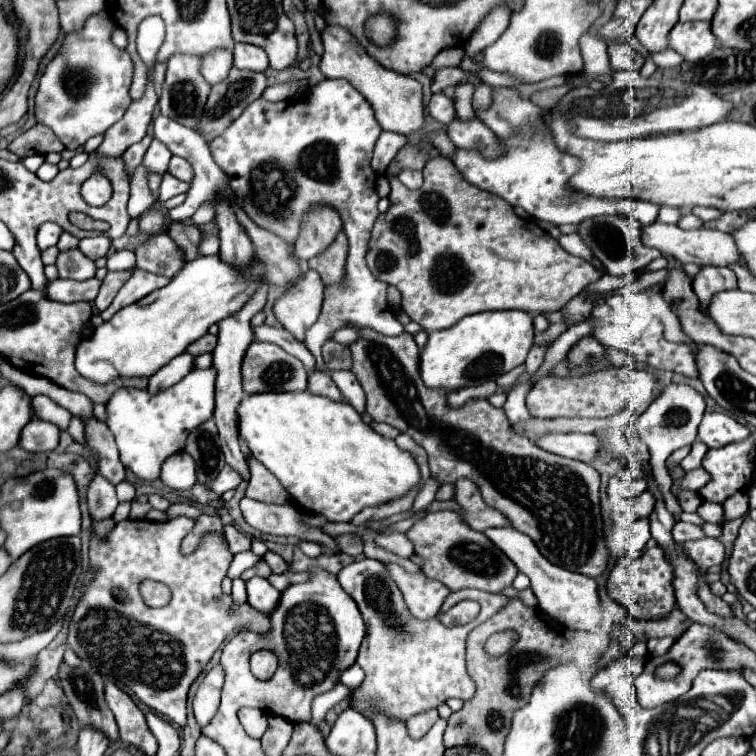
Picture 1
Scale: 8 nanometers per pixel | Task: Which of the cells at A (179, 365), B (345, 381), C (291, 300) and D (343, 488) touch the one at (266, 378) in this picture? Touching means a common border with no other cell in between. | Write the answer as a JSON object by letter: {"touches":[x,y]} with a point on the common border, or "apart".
{"A":"apart","B":"apart","C":"apart","D":{"touches":[275,392]}}

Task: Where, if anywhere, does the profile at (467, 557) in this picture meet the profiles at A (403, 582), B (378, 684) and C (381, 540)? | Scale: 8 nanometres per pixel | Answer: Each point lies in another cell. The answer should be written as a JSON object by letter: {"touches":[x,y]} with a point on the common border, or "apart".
{"A":{"touches":[436,580]},"B":{"touches":[477,589]},"C":{"touches":[409,541]}}

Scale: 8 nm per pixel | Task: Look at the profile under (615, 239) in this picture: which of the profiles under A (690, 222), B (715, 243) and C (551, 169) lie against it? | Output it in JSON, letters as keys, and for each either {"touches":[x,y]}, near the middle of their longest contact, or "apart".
{"A":"apart","B":{"touches":[647,245]},"C":{"touches":[602,215]}}

